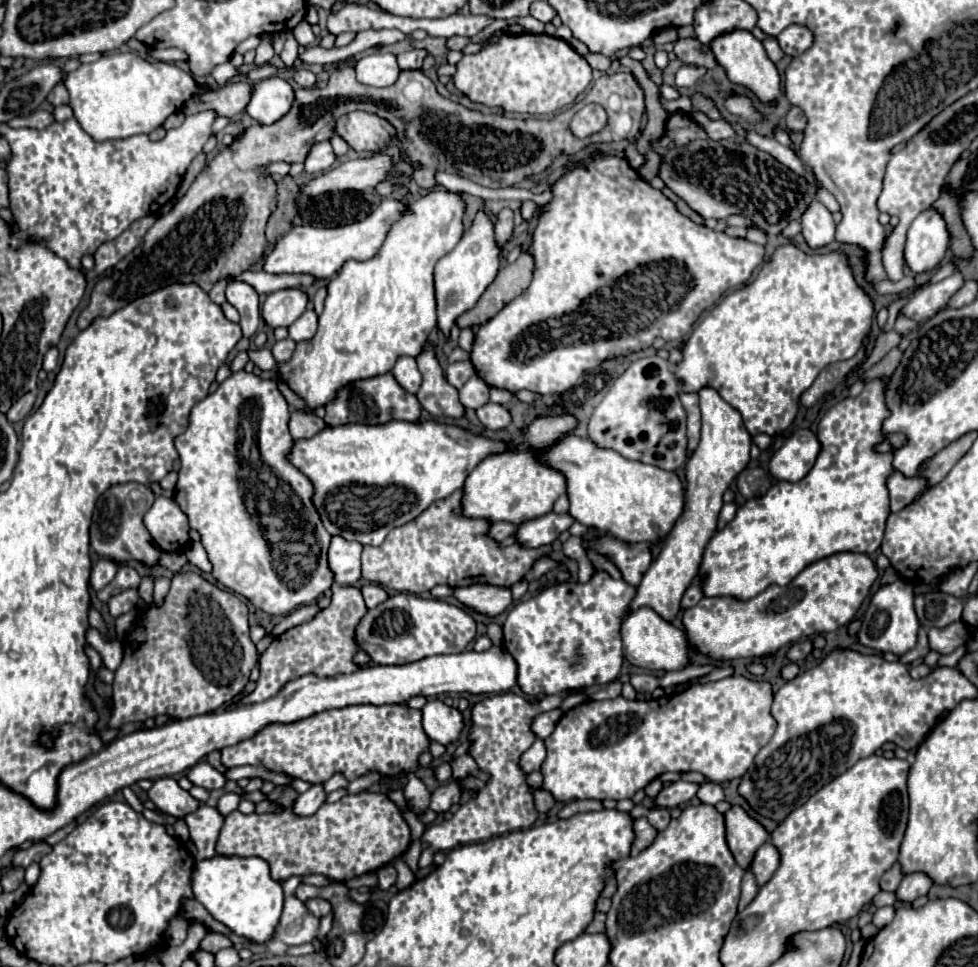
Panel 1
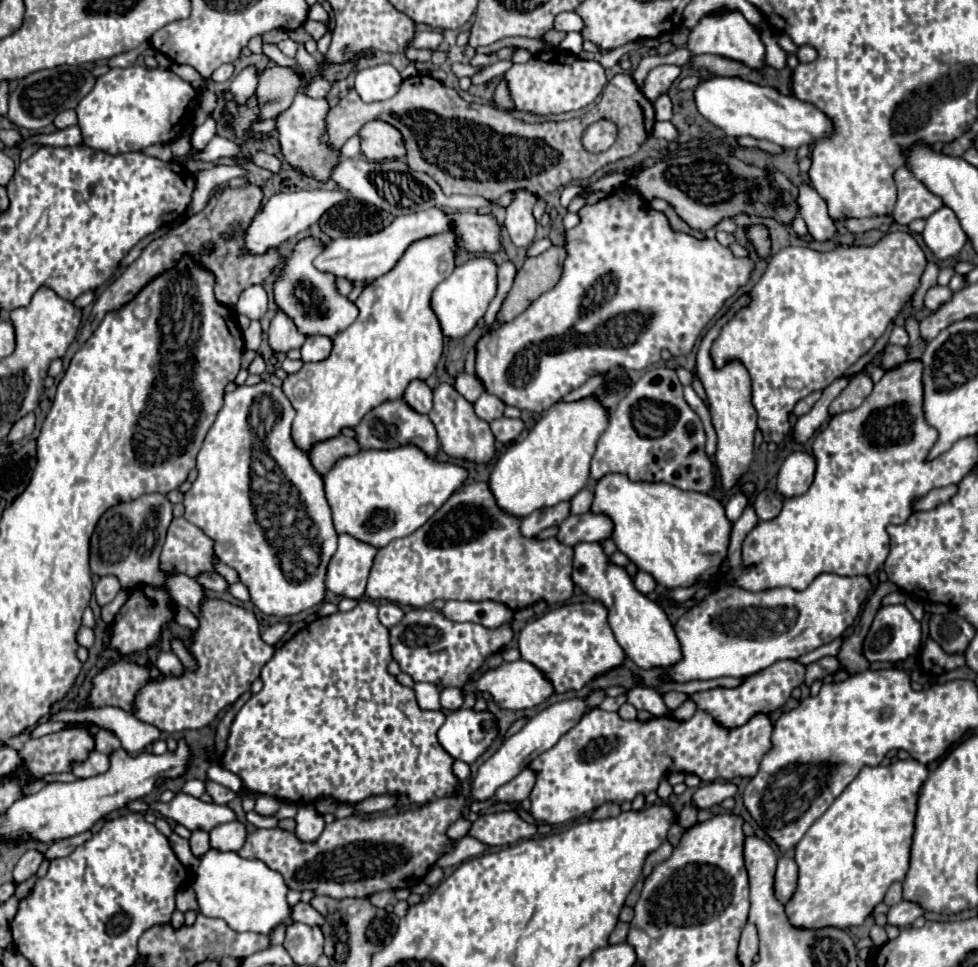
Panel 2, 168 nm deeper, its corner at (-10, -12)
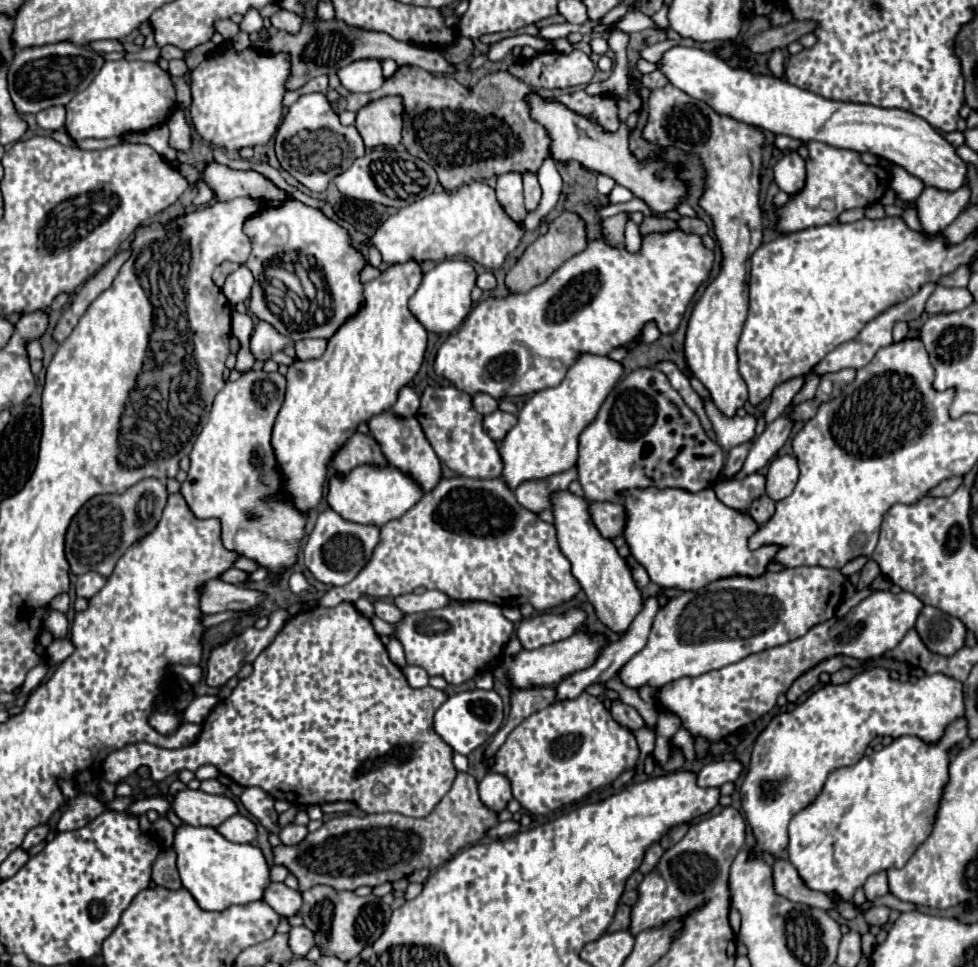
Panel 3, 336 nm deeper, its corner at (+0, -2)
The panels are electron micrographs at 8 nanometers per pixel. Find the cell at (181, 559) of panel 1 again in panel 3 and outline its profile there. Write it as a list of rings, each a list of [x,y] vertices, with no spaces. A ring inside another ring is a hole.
[[[228,568],[226,572],[222,572],[220,574],[220,580],[224,580],[224,582],[228,582],[228,584],[244,584],[246,582],[246,572],[242,572],[242,570],[236,570],[236,568]]]

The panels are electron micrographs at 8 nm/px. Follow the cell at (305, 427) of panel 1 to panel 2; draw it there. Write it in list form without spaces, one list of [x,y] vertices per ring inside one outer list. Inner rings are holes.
[[[340,434],[336,438],[332,438],[332,440],[316,444],[312,448],[312,452],[310,452],[310,462],[316,468],[316,472],[320,476],[324,476],[340,458],[354,456],[358,452],[360,452],[358,442],[354,438],[348,438],[348,436]]]

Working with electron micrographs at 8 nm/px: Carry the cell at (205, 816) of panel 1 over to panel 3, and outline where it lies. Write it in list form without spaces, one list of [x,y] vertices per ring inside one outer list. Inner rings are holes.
[[[234,814],[228,820],[224,820],[220,826],[216,826],[216,832],[220,832],[226,840],[240,844],[252,842],[256,838],[256,826],[240,814]]]

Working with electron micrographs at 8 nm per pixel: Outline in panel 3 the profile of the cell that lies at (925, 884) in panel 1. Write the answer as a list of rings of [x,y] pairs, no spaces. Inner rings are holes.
[[[876,906],[876,908],[870,908],[864,912],[864,918],[868,924],[876,924],[876,926],[882,926],[888,922],[888,916],[890,916],[890,908],[888,906]]]

